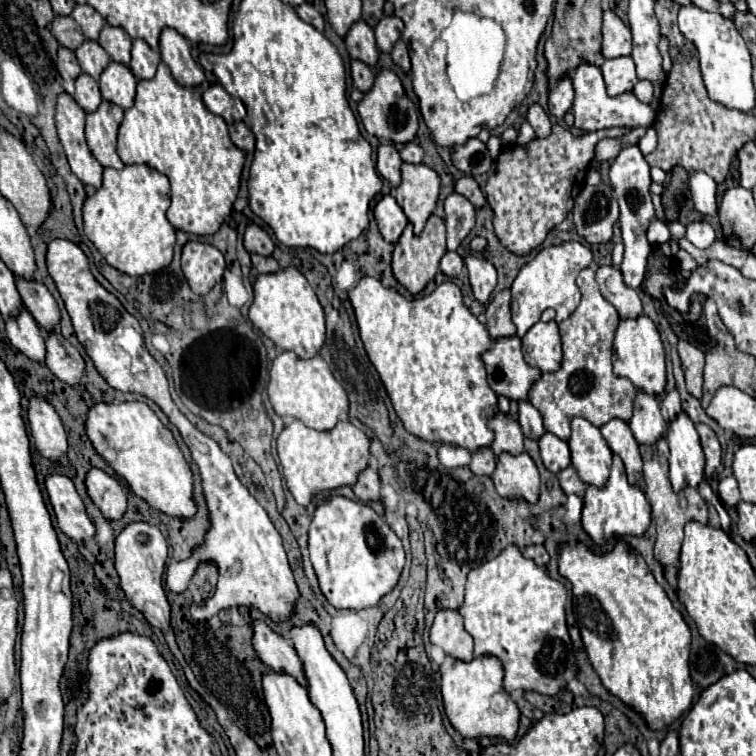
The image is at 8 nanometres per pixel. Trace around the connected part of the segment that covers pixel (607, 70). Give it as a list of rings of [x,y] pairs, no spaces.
[[[630,55],[606,59],[602,63],[602,75],[608,87],[608,95],[620,95],[632,91],[632,87],[638,83],[636,65]]]

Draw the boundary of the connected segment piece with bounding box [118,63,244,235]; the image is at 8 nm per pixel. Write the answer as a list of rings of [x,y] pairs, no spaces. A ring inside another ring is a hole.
[[[160,63],[152,81],[138,81],[136,101],[124,111],[124,121],[118,131],[118,155],[126,165],[148,165],[170,179],[172,205],[166,215],[176,229],[194,235],[214,235],[232,213],[232,205],[240,189],[244,151],[230,141],[224,119],[206,111],[202,97],[194,89],[180,87],[164,63]]]

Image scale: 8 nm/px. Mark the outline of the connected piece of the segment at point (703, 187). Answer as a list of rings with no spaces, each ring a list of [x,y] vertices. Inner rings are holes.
[[[694,173],[688,177],[688,187],[692,191],[692,201],[694,207],[702,215],[718,215],[718,205],[716,205],[716,183],[712,177],[706,173]]]

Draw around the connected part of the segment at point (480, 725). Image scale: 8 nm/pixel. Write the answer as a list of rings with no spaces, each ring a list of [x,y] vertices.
[[[484,655],[474,657],[470,663],[446,657],[440,665],[442,671],[442,699],[444,711],[450,719],[452,727],[466,739],[480,739],[480,737],[500,737],[506,741],[514,741],[518,733],[520,711],[510,695],[502,687],[502,665],[498,659]]]

